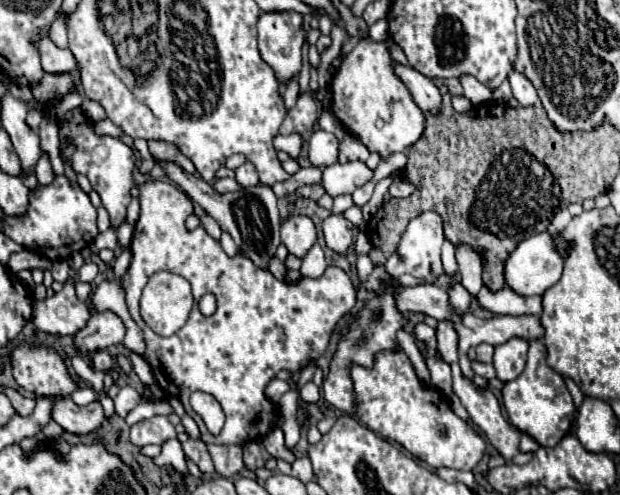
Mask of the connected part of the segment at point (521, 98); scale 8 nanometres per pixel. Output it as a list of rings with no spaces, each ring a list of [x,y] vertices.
[[[513,68],[509,72],[509,82],[511,82],[513,96],[517,98],[517,102],[521,106],[537,106],[539,104],[539,96],[537,96],[535,88],[531,86],[531,82],[525,78],[525,74],[521,74]]]

